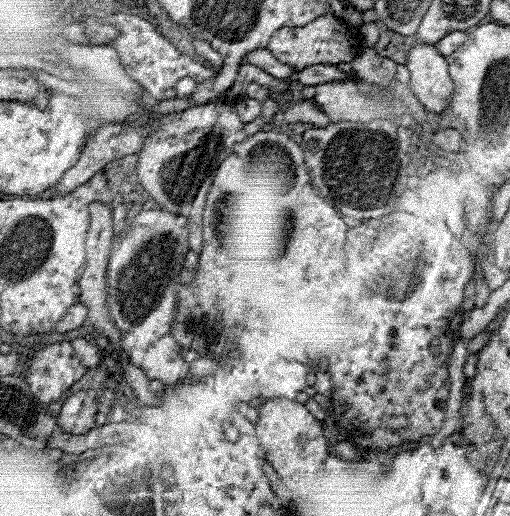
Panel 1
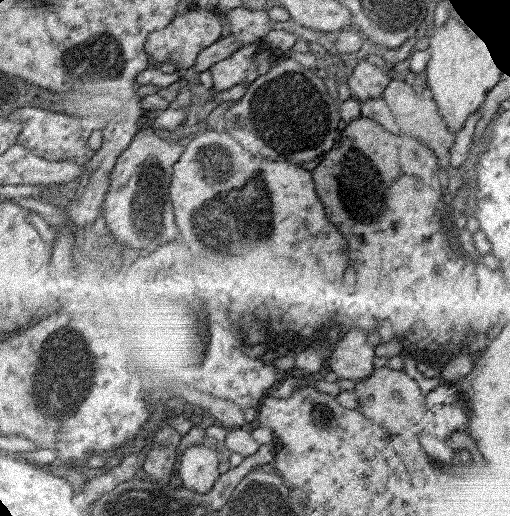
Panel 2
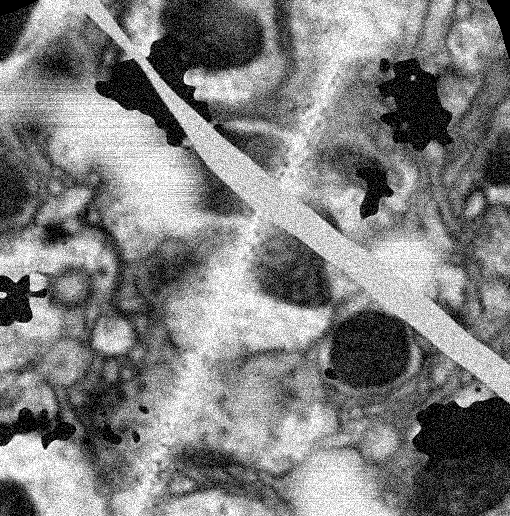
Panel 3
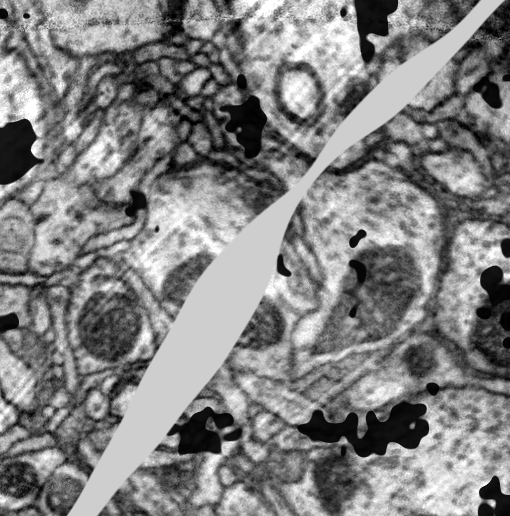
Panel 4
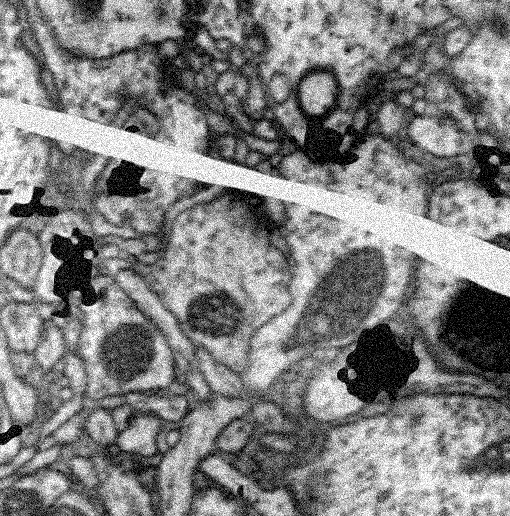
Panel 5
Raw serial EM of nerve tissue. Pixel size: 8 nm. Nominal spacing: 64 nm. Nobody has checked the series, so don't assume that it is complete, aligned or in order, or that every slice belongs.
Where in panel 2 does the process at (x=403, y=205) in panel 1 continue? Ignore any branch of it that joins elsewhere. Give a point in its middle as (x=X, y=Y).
(x=349, y=110)

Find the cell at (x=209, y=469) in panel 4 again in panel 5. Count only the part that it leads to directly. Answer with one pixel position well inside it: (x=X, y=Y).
(x=200, y=429)

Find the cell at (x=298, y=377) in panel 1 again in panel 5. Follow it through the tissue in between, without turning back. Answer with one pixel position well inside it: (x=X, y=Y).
(x=255, y=102)

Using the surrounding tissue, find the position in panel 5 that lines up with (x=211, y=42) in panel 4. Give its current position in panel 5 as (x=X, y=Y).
(x=235, y=43)

